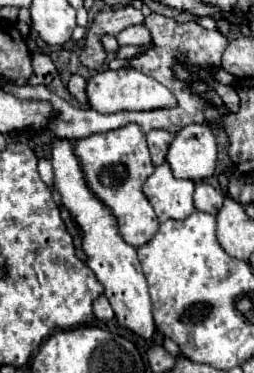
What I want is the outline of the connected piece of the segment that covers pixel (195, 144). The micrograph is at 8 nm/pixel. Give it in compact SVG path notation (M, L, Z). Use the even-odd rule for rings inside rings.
M206 123L186 125L178 131L166 155L168 165L180 179L202 181L216 171L218 145Z

